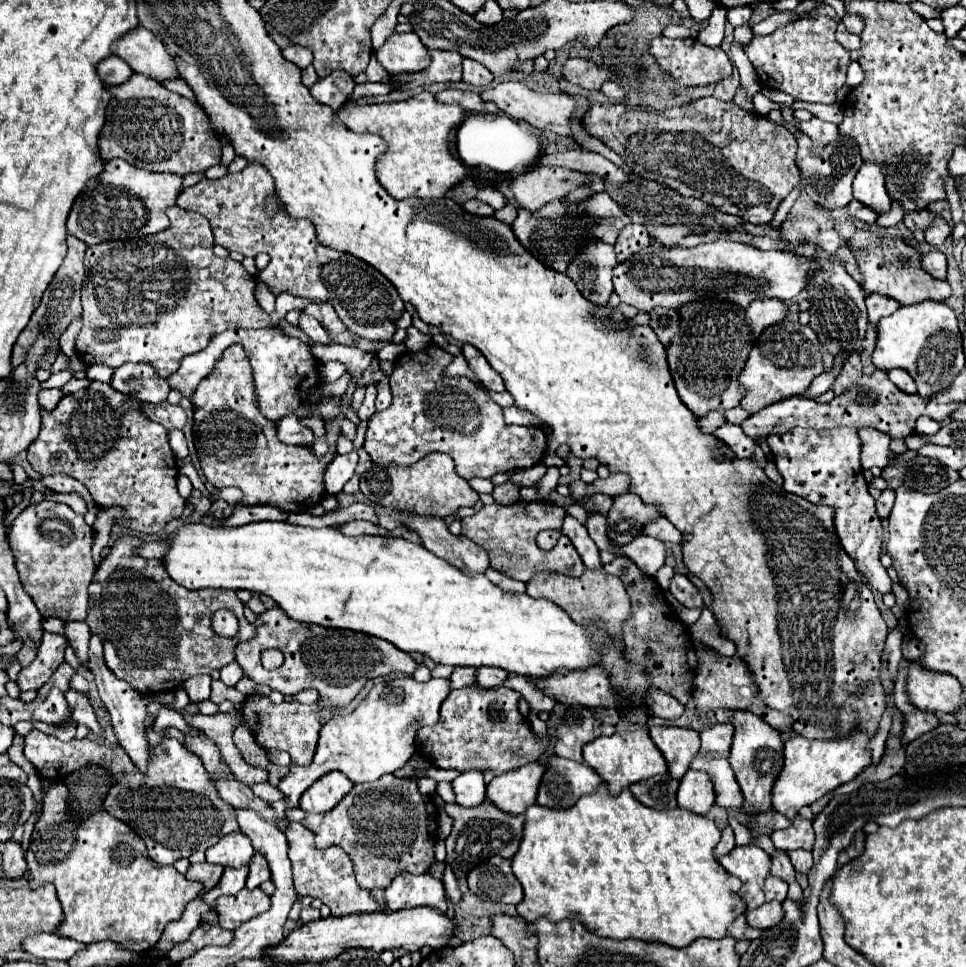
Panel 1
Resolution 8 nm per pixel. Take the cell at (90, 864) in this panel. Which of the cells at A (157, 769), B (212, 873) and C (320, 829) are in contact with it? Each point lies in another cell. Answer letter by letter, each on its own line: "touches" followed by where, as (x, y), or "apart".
A: touches (138, 836)
B: touches (195, 880)
C: apart

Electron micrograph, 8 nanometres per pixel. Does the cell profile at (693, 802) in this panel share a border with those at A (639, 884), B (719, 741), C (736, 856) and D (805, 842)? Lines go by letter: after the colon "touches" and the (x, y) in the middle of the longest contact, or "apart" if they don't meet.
A: touches (692, 810)
B: apart
C: apart
D: apart

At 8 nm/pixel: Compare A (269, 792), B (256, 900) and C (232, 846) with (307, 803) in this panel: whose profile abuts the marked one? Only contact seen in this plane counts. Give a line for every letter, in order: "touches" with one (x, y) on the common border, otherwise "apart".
A: apart
B: apart
C: apart

